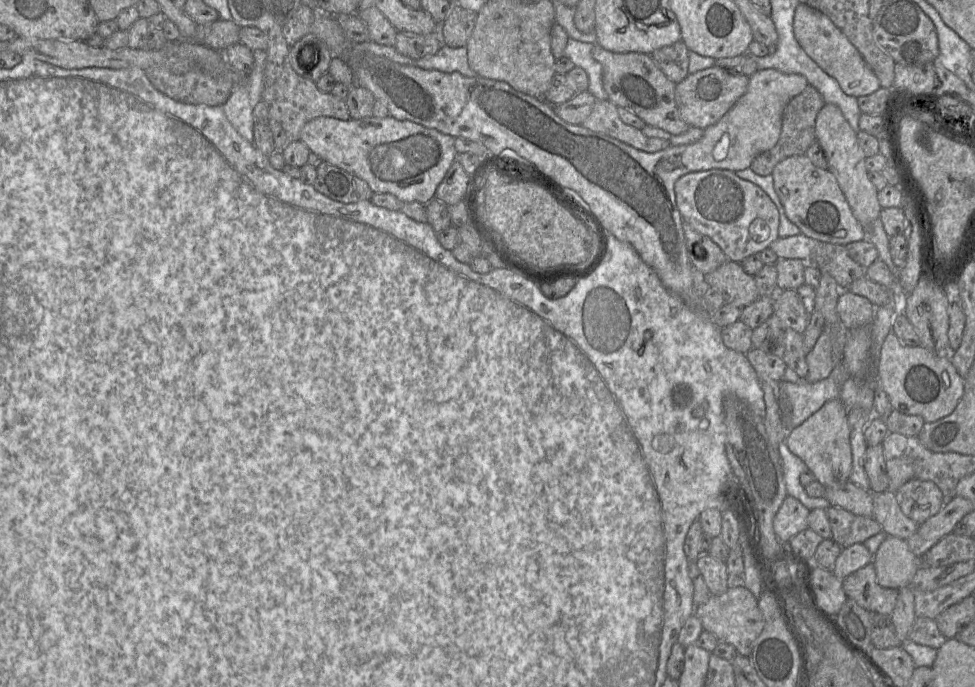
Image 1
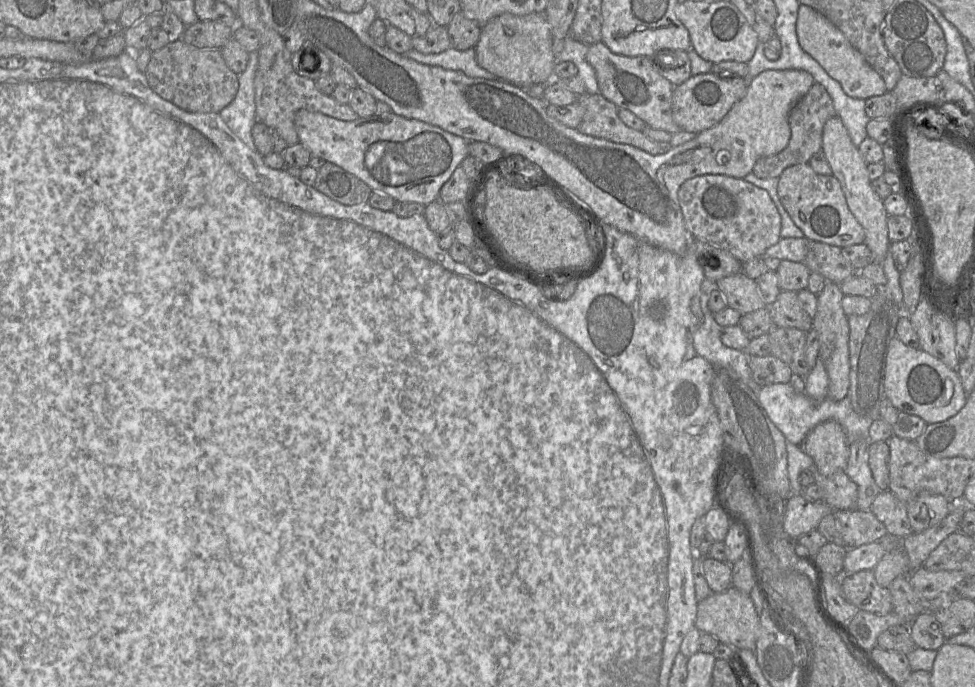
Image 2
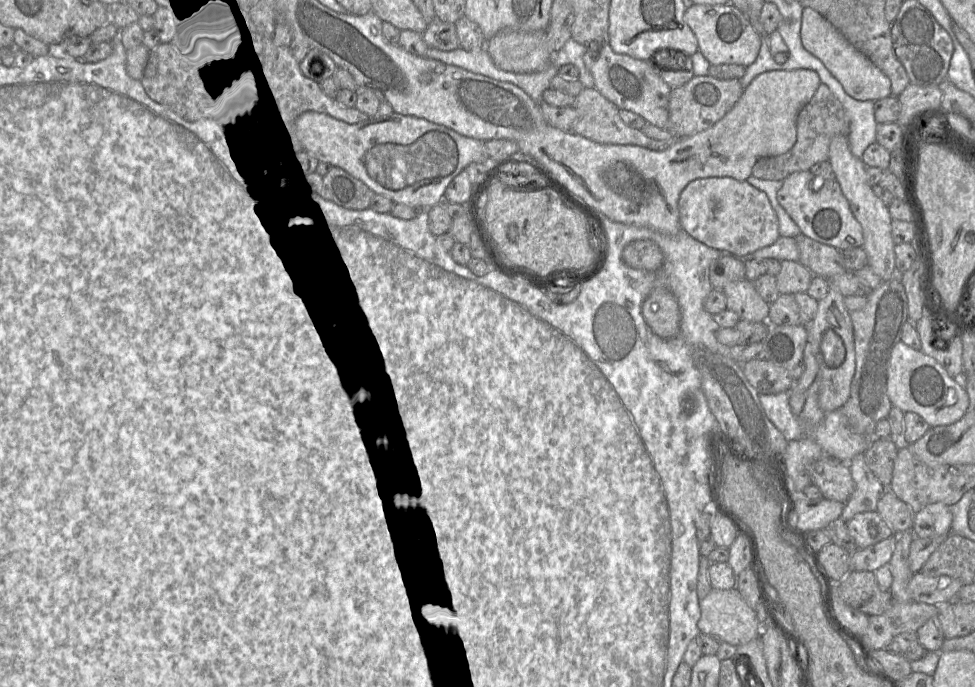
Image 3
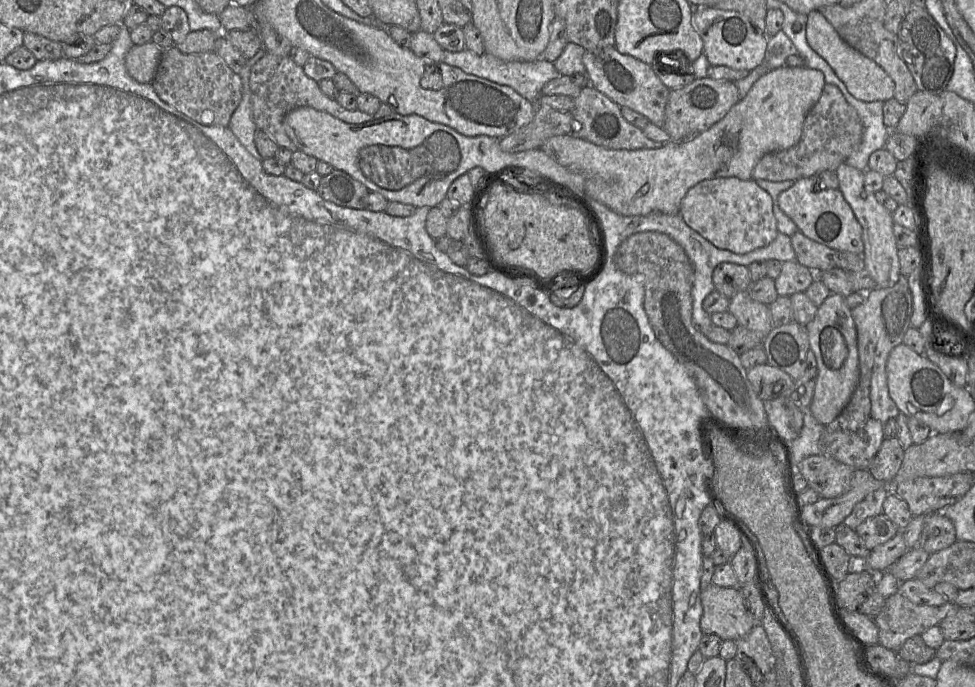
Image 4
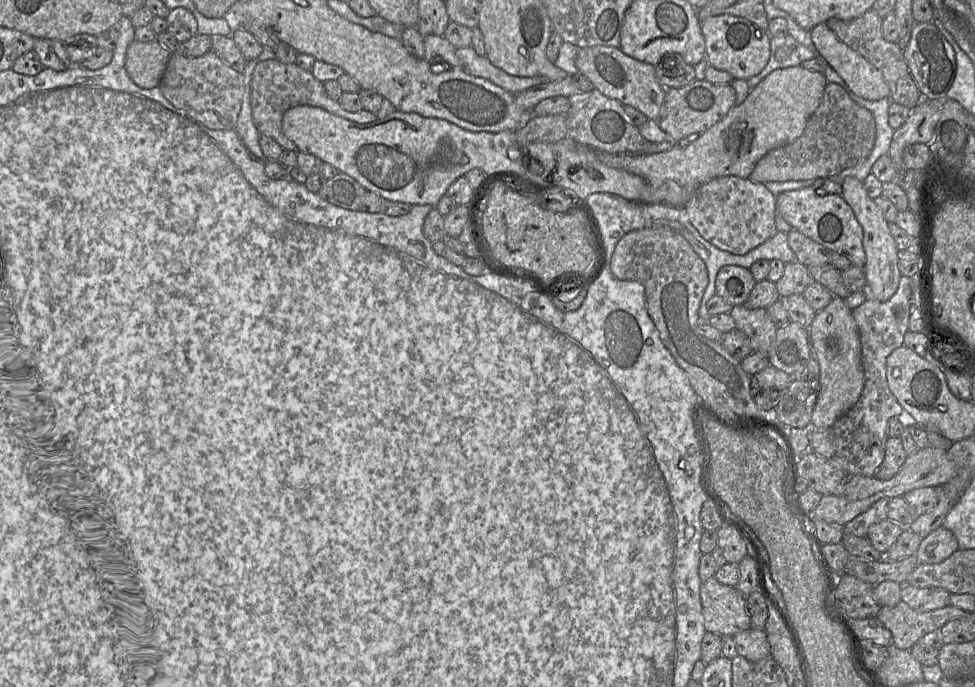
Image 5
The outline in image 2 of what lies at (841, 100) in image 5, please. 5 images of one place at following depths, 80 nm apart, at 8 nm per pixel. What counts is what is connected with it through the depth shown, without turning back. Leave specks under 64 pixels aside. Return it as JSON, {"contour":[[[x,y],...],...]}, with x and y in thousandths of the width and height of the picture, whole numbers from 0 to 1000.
{"contour":[[[836,119],[809,164],[811,198],[808,211],[797,224],[779,230],[771,252],[777,259],[799,259],[807,243],[829,237],[835,224],[843,220],[844,185],[847,176],[855,169],[857,162],[850,135],[842,122]]]}

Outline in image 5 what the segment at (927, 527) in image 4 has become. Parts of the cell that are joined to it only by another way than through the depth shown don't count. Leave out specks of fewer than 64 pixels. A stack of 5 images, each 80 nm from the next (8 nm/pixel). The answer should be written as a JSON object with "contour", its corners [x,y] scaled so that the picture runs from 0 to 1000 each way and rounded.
{"contour":[[[965,766],[946,785],[939,812],[943,821],[962,821],[983,799],[978,777]]]}

